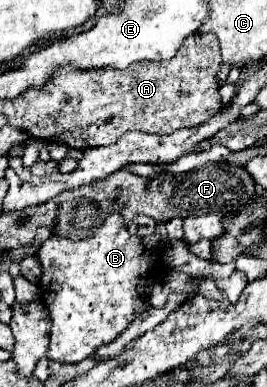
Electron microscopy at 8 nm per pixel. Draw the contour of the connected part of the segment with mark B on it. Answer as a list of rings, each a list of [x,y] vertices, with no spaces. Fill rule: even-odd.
[[[111,212],[97,232],[85,240],[71,240],[57,234],[51,234],[37,252],[41,262],[41,278],[39,278],[39,292],[41,300],[49,310],[51,316],[51,344],[47,358],[63,362],[63,364],[77,364],[85,360],[97,346],[111,342],[119,332],[123,332],[137,316],[151,308],[149,304],[149,276],[156,277],[152,272],[141,275],[139,270],[151,270],[151,262],[159,262],[163,250],[155,248],[149,250],[143,244],[143,238],[133,236],[123,226],[123,218],[119,212]]]

